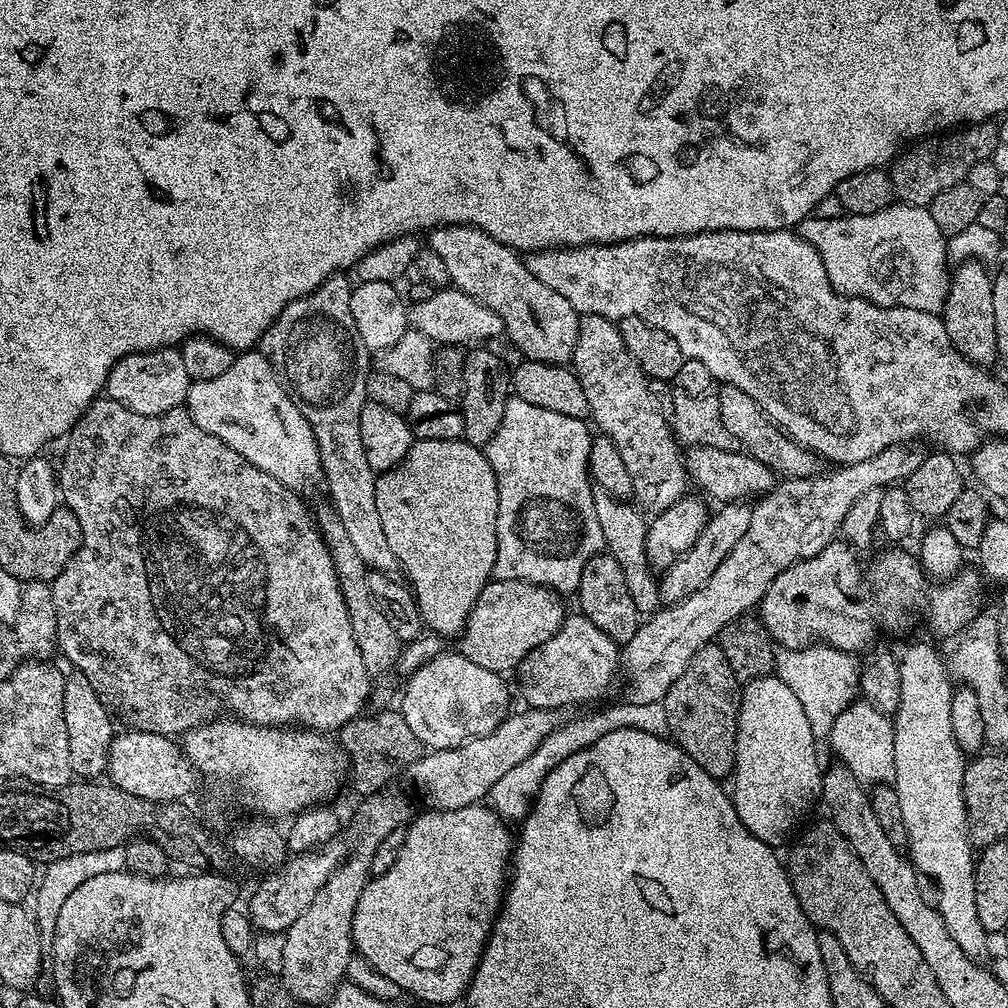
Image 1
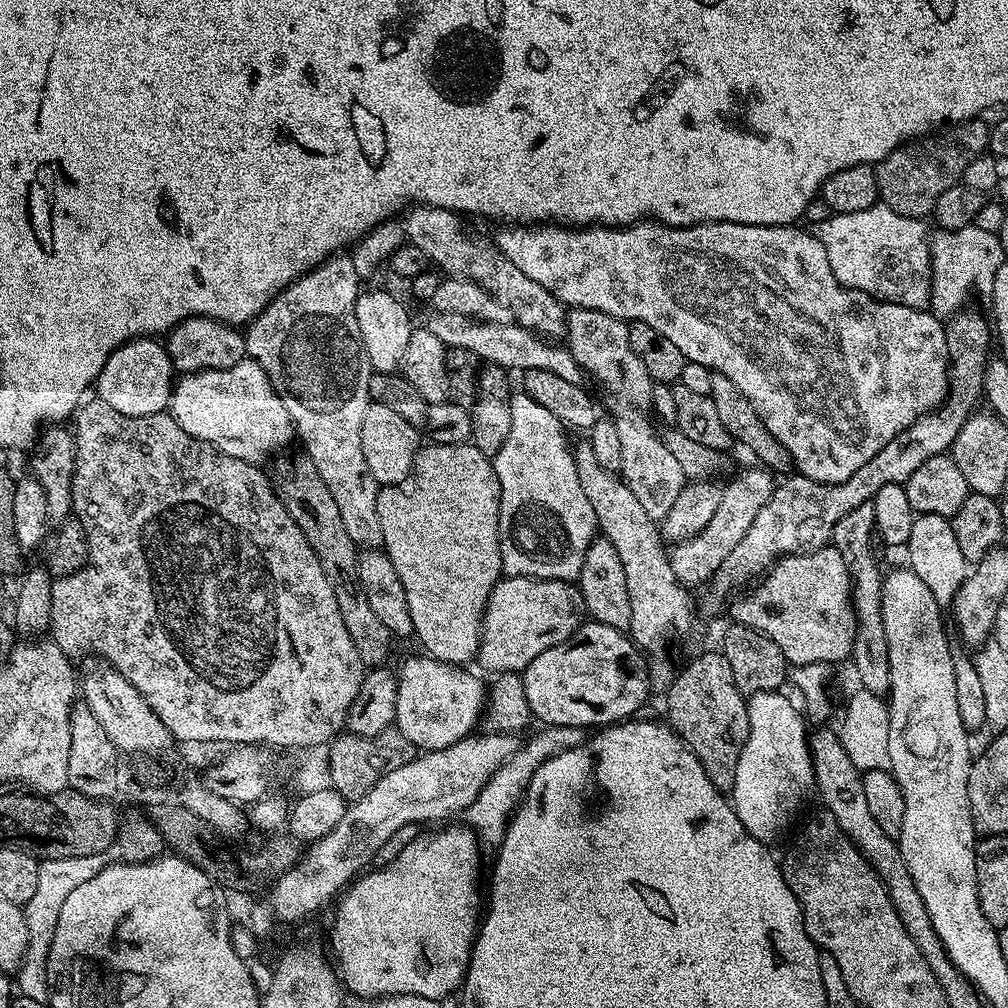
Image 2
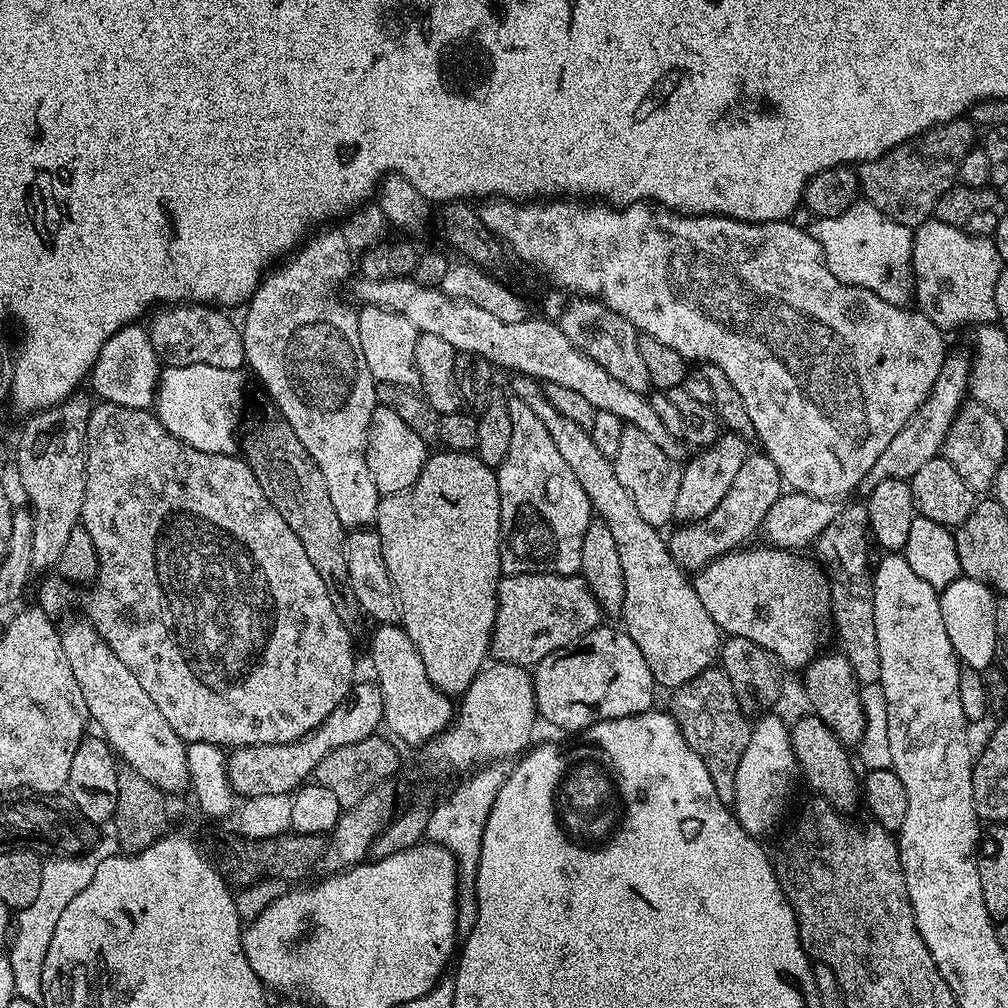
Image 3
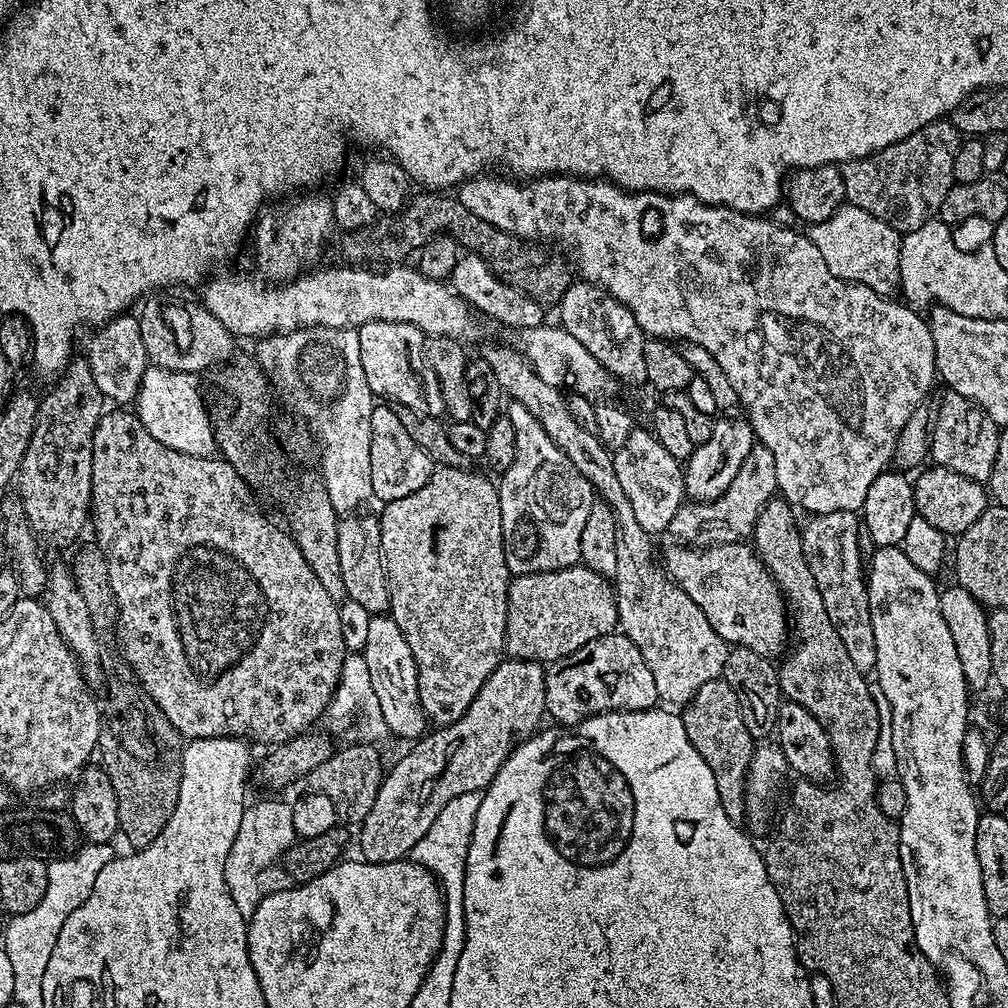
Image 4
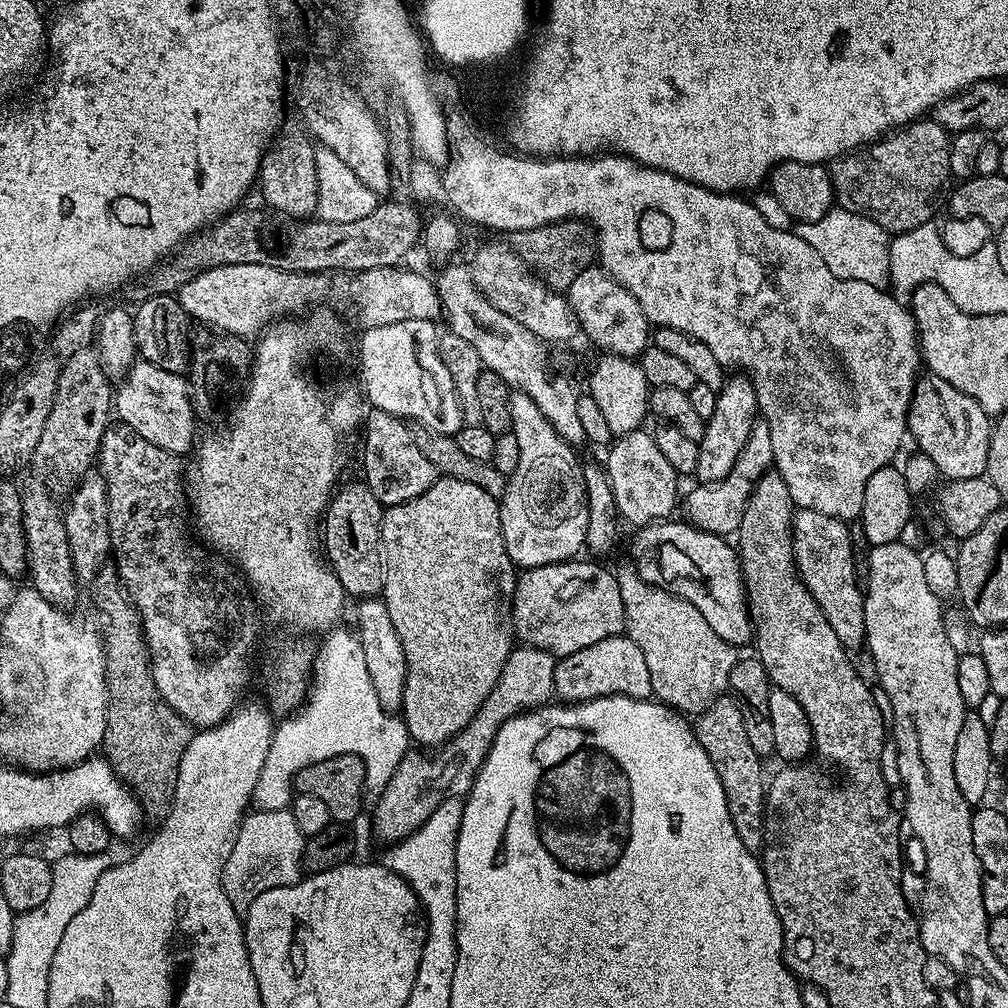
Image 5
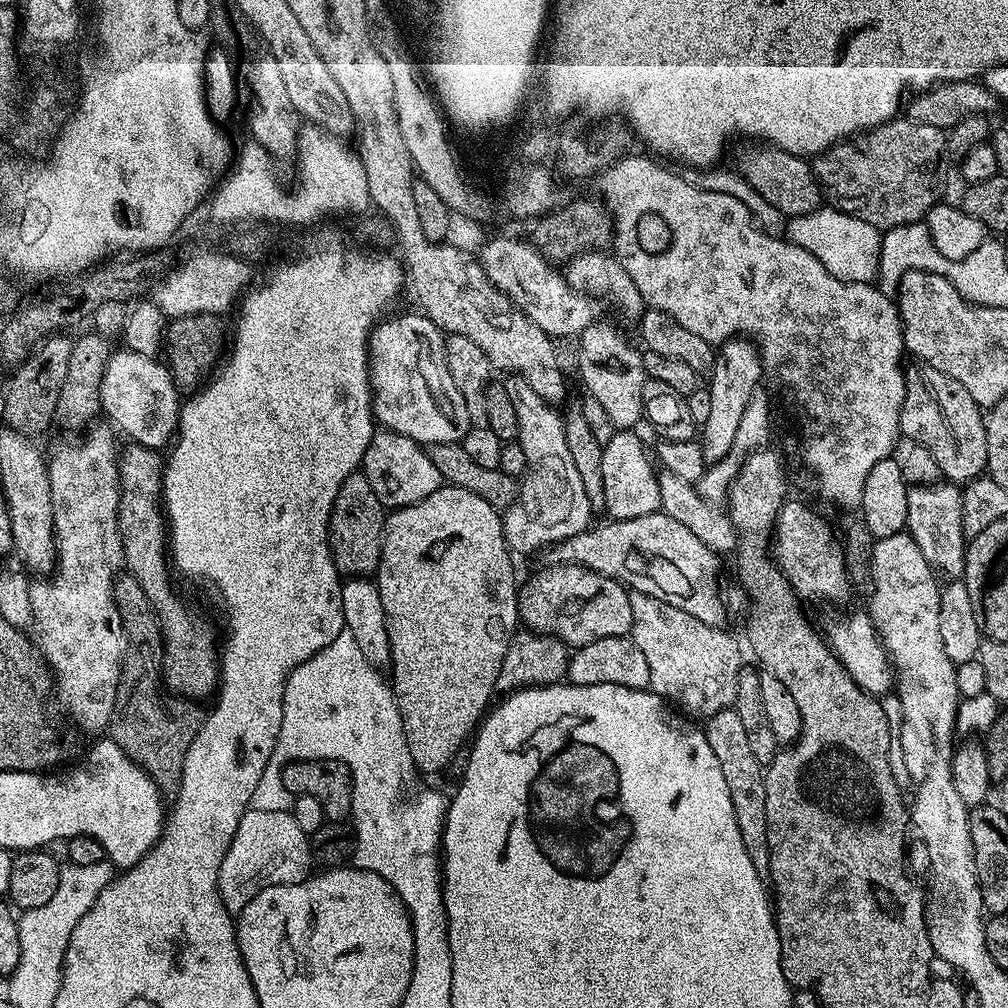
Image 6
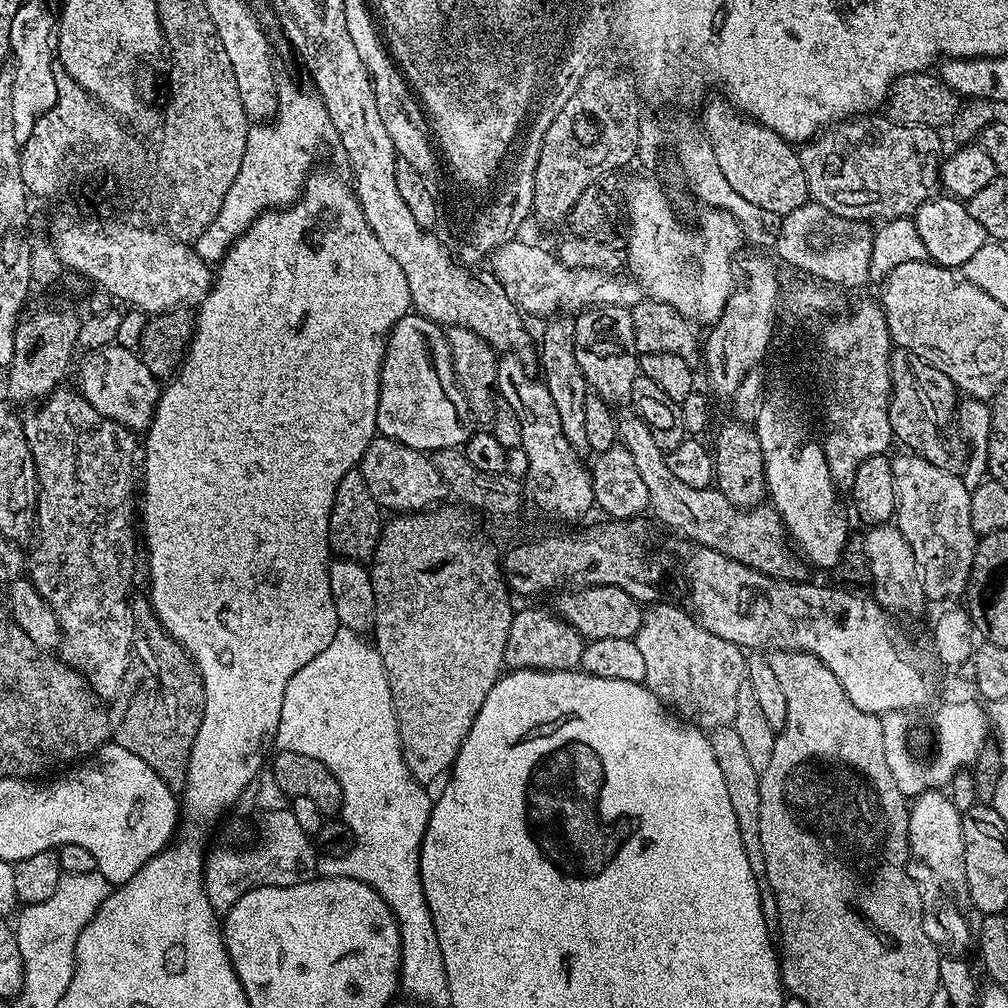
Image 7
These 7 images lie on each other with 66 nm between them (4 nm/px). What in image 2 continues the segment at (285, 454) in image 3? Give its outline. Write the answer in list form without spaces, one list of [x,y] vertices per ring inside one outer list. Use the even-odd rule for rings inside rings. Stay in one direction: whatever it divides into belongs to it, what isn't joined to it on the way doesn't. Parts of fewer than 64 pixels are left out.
[[[307,454],[299,455],[292,456],[289,460],[280,460],[270,468],[272,486],[294,522],[298,522],[302,534],[306,534],[306,542],[310,542],[314,554],[318,554],[322,574],[326,574],[334,590],[334,598],[338,598],[338,614],[342,614],[342,622],[346,622],[346,630],[350,630],[350,642],[354,642],[360,660],[365,666],[383,665],[387,661],[384,659],[392,648],[394,637],[375,616],[370,602],[366,602],[360,581],[356,578],[358,545],[352,541],[350,534],[346,534],[342,514],[338,514],[338,505],[334,503],[326,482],[322,482],[322,474],[318,474],[314,462]]]

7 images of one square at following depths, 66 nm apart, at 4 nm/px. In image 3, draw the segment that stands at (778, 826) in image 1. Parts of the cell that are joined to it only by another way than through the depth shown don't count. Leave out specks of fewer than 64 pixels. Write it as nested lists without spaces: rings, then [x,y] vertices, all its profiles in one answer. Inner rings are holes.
[[[776,714],[761,715],[757,719],[761,720],[752,724],[752,737],[750,742],[746,742],[742,762],[738,762],[734,815],[736,821],[757,838],[763,837],[763,832],[770,831],[779,822],[788,804],[792,783],[798,780],[798,765],[790,742],[789,725],[772,715]]]

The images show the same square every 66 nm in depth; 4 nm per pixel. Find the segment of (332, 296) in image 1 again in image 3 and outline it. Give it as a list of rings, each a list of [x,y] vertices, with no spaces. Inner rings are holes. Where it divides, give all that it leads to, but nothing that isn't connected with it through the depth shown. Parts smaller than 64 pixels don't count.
[[[339,227],[327,228],[320,230],[325,232],[317,236],[309,235],[302,246],[297,247],[283,261],[285,264],[281,272],[273,271],[263,277],[260,287],[252,299],[247,301],[248,313],[244,316],[240,332],[245,365],[252,367],[253,374],[260,379],[261,386],[276,403],[280,411],[277,413],[294,430],[298,442],[306,446],[318,470],[322,470],[322,478],[326,478],[326,490],[330,493],[330,502],[334,502],[338,522],[342,522],[345,529],[355,530],[375,525],[376,507],[382,495],[374,486],[364,449],[372,411],[378,406],[378,381],[370,374],[362,354],[362,342],[358,342],[357,309],[343,304],[336,297],[336,291],[353,279],[354,253],[347,248],[346,238]]]

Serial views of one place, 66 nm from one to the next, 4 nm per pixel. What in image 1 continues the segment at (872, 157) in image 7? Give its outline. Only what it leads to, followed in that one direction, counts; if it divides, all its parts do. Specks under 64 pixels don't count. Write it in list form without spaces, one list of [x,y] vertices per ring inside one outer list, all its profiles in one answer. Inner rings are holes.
[[[992,122],[960,126],[955,130],[944,130],[939,134],[925,136],[915,141],[911,146],[905,147],[892,161],[890,175],[892,177],[893,193],[906,204],[931,205],[933,198],[942,194],[942,190],[950,190],[950,186],[965,183],[970,174],[970,166],[974,166],[983,160],[993,159],[999,148],[1000,129]]]

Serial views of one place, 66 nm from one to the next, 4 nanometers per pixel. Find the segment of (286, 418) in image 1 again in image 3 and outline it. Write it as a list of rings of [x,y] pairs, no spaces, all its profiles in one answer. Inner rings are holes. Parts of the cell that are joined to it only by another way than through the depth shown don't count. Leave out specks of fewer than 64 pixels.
[[[192,365],[181,368],[165,367],[160,374],[160,386],[156,389],[154,414],[174,438],[194,446],[194,450],[203,452],[235,453],[238,448],[236,427],[240,424],[240,411],[244,408],[244,372],[222,370],[213,366]]]

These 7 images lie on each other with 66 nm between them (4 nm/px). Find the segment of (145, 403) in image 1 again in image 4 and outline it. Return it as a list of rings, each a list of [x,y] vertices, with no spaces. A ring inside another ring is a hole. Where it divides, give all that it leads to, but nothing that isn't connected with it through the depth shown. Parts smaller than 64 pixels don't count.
[[[121,314],[113,316],[95,329],[92,341],[88,344],[86,359],[90,374],[94,374],[94,383],[104,396],[105,401],[116,406],[128,406],[133,403],[140,389],[144,372],[150,363],[147,358],[145,343],[139,326],[139,315]]]

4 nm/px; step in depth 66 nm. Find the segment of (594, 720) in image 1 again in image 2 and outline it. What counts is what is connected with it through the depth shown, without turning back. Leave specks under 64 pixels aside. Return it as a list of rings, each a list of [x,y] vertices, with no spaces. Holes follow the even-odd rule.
[[[553,724],[541,727],[541,732],[537,736],[532,736],[527,741],[521,743],[520,748],[508,759],[494,770],[490,782],[482,786],[482,790],[473,802],[466,809],[467,823],[471,825],[477,833],[496,832],[499,833],[505,827],[506,821],[511,817],[515,807],[520,803],[520,797],[524,795],[528,788],[530,778],[542,762],[562,754],[566,750],[576,748],[583,744],[586,739],[585,729],[578,726],[554,726]]]

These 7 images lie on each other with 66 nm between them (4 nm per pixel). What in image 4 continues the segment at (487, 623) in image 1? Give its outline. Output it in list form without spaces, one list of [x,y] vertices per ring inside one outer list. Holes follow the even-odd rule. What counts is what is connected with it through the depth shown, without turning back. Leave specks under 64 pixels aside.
[[[581,563],[553,572],[512,576],[508,581],[504,651],[513,660],[561,660],[594,638],[615,633],[617,628],[615,587],[609,577]]]

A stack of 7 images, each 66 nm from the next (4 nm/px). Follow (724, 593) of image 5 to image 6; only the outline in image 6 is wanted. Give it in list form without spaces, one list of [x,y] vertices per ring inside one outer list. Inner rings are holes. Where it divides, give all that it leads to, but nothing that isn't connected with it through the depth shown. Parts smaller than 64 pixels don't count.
[[[663,510],[651,512],[642,518],[629,520],[609,519],[601,528],[589,526],[579,532],[573,540],[564,540],[547,549],[547,563],[552,566],[577,564],[580,568],[589,568],[591,572],[602,574],[611,580],[618,580],[625,586],[631,586],[642,594],[650,594],[654,598],[662,598],[670,602],[670,606],[678,606],[678,610],[686,610],[686,614],[694,614],[698,622],[706,622],[715,628],[721,627],[724,620],[724,600],[716,589],[716,571],[720,568],[721,557],[708,549],[686,526],[674,522]]]

